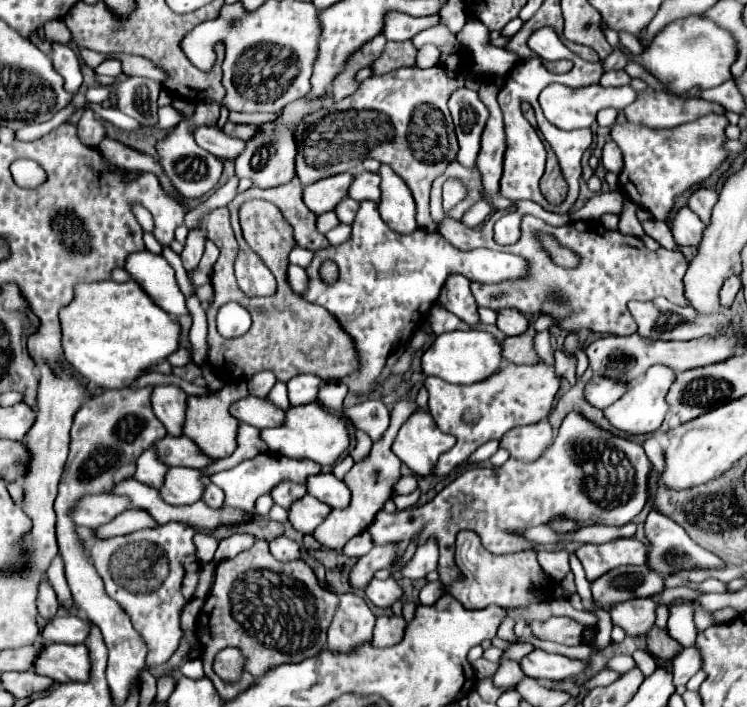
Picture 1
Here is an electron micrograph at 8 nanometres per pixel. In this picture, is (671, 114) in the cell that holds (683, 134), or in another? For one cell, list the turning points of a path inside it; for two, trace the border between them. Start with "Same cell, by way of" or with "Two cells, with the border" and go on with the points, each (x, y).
Two cells, with the border (626, 122), (649, 127), (650, 129), (662, 130), (673, 129), (678, 127), (678, 125), (691, 123), (707, 114), (724, 114)

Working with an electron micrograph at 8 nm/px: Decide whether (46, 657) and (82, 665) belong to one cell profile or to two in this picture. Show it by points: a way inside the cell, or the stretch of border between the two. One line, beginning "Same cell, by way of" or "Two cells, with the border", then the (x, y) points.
Same cell, by way of (64, 649)

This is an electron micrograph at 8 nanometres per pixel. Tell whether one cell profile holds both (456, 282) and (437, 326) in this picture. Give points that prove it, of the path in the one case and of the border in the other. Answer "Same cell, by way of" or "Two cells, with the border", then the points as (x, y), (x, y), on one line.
Two cells, with the border (441, 306), (445, 310), (450, 311), (450, 313), (457, 315), (463, 322), (474, 327)

